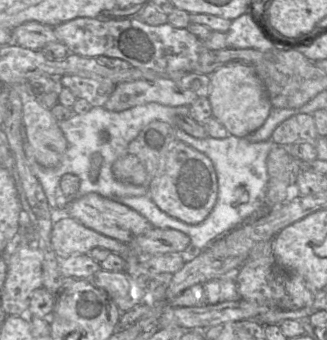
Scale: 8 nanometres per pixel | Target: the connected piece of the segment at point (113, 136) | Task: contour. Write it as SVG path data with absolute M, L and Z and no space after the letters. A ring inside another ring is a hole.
M155 102L134 106L120 112L109 111L102 106L92 107L85 114L73 114L69 119L59 122L59 128L67 140L67 149L61 161L54 167L44 167L35 160L22 123L24 152L32 173L43 188L50 208L55 212L55 218L58 214L66 214L65 208L72 200L92 192L107 198L147 196L148 187L116 180L112 173L112 165L126 154L130 142L147 124L159 120L176 126L178 119L182 116L189 116L189 106L171 107ZM95 155L102 157L98 171L92 169L92 160ZM66 173L73 173L79 177L79 188L74 195L59 193L60 178Z

